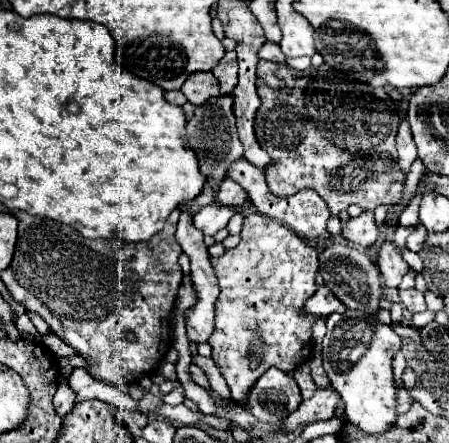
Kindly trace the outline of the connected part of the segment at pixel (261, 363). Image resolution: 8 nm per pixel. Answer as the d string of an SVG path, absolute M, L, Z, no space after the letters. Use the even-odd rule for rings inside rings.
M253 213L245 217L241 243L233 249L227 249L223 257L211 259L221 287L221 293L215 303L215 331L209 337L209 345L213 349L211 359L215 361L221 375L225 377L233 403L237 405L245 403L245 395L249 395L249 387L253 387L253 383L257 383L257 379L269 367L277 367L289 373L309 359L313 351L311 327L317 317L305 313L303 305L317 291L315 285L315 273L319 269L317 255L319 253L315 247L303 243L293 231L283 227L279 221Z

